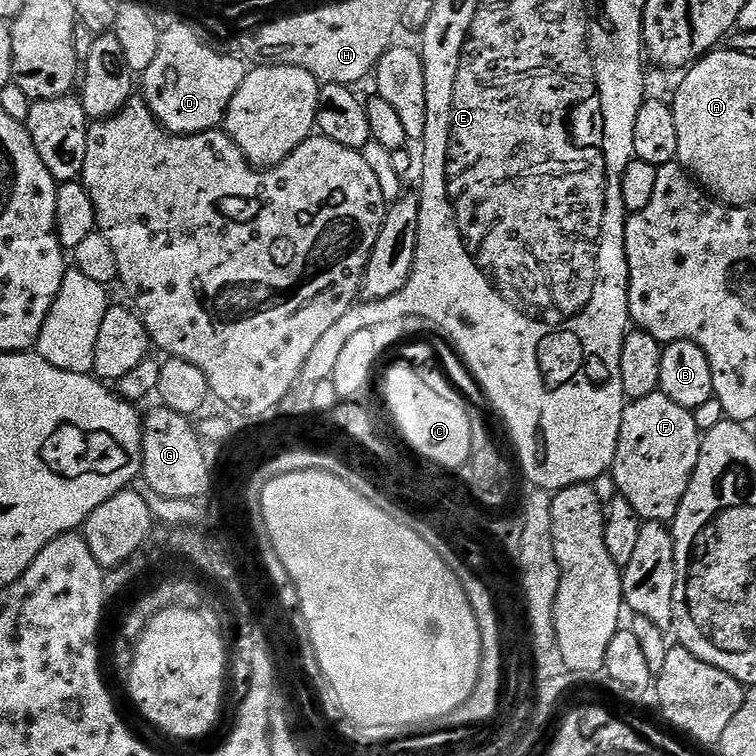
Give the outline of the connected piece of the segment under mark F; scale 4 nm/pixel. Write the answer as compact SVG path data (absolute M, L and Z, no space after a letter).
M659 390L646 394L646 398L628 400L622 414L622 430L618 434L618 446L612 459L610 475L616 483L616 491L637 511L641 521L671 522L678 514L678 506L690 486L690 478L698 466L698 454L702 428L696 425L693 409L678 406Z

